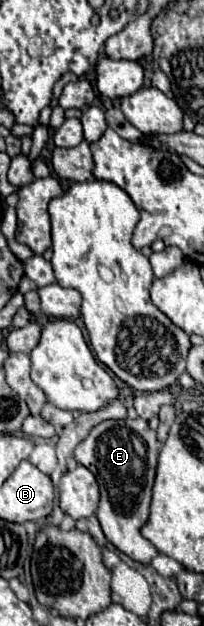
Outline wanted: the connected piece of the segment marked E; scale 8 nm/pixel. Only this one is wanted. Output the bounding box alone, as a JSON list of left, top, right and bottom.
[75,417,161,565]

